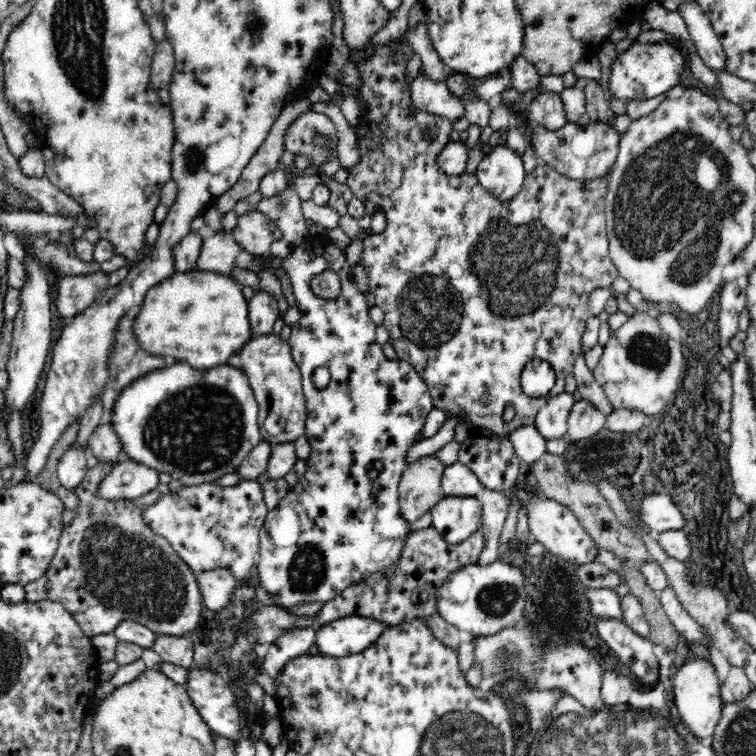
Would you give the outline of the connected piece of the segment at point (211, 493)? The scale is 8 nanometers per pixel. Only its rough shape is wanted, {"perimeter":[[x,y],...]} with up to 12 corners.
{"perimeter":[[258,479],[171,491],[144,521],[196,574],[256,565]]}

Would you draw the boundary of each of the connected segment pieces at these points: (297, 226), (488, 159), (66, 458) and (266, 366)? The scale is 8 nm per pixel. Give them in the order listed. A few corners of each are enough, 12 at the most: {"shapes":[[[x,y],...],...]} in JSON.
{"shapes":[[[293,182],[258,210],[283,232],[269,252],[285,257],[309,234]],[[506,144],[487,154],[474,175],[490,197],[511,202],[526,178]],[[74,441],[55,466],[59,483],[68,490],[84,478],[85,447]],[[279,334],[253,337],[240,348],[262,426],[284,418],[270,444],[305,434],[300,367]]]}

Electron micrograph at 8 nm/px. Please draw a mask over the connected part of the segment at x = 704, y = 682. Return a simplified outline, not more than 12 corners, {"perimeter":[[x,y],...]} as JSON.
{"perimeter":[[713,664],[676,672],[674,706],[690,736],[710,739],[721,717]]}

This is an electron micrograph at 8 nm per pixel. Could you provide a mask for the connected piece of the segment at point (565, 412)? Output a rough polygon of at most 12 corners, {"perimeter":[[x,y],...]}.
{"perimeter":[[562,391],[540,408],[534,426],[546,440],[567,434],[577,401]]}

